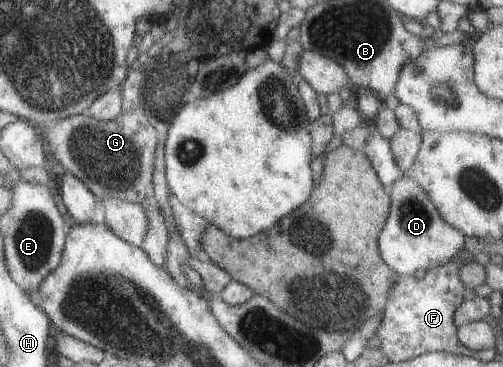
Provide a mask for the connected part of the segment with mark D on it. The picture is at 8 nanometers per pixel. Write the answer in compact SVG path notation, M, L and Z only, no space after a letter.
M403 174L397 181L393 182L390 189L390 207L387 223L379 234L378 250L381 253L381 259L399 276L413 276L417 269L426 269L429 271L434 267L446 264L453 260L463 249L465 236L461 231L449 225L437 211L431 198L419 187L413 178Z

